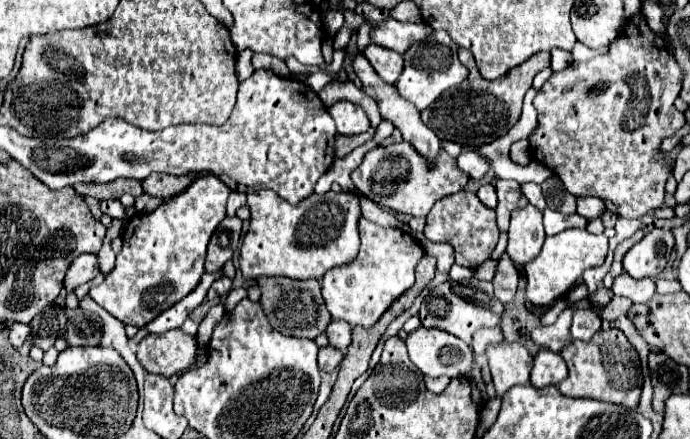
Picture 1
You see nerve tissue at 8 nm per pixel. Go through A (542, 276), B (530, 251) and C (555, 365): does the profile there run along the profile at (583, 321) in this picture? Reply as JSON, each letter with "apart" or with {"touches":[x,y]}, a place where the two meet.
{"A":"apart","B":"apart","C":"apart"}

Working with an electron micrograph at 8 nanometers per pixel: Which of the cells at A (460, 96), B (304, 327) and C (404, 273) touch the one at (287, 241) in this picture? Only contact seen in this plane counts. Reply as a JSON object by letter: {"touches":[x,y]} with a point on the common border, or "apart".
{"A":"apart","B":{"touches":[290,277]},"C":{"touches":[354,257]}}

